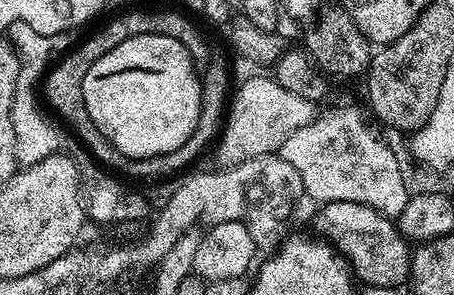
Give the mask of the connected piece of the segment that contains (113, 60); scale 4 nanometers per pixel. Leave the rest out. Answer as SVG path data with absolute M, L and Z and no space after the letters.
M160 34L133 36L120 42L120 46L108 50L108 54L104 54L104 58L100 58L84 77L84 106L88 106L92 122L100 134L104 134L104 138L120 150L120 154L131 156L134 160L168 154L184 146L196 130L201 105L202 82L190 51L176 42L176 38Z

